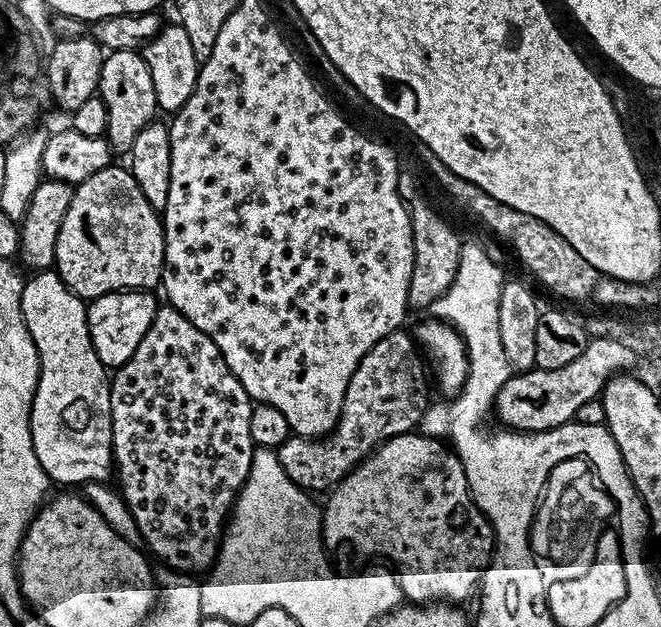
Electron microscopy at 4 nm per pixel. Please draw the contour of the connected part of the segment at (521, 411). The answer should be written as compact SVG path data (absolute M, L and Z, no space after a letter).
M608 337L589 339L586 350L569 362L566 366L558 366L558 370L542 370L534 367L531 371L517 371L509 375L505 384L500 386L494 405L494 416L501 420L505 429L514 432L548 432L551 428L560 428L566 423L575 421L579 408L586 406L586 402L597 399L603 393L608 381L613 376L627 373L632 363L637 362L638 356L621 342L612 341Z

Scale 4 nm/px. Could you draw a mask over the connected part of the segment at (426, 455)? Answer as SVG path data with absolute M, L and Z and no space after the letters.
M413 430L390 438L380 445L372 455L361 460L335 488L327 493L324 508L322 504L322 543L329 553L353 552L356 556L381 556L393 564L396 580L401 593L412 602L464 602L468 595L477 591L482 580L482 573L488 567L494 551L494 533L492 523L485 518L480 507L472 501L472 492L468 489L468 479L464 473L464 461L456 455L451 447L444 448L445 441L431 434L421 434Z

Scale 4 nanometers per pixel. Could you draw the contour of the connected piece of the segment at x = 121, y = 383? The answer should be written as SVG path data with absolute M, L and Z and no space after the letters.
M164 302L159 305L150 322L150 330L138 342L138 350L128 361L115 369L110 380L110 414L112 415L112 463L114 465L114 480L118 485L120 497L126 502L130 514L134 514L134 522L140 531L143 547L153 557L160 559L159 563L165 568L171 568L173 572L185 574L207 573L216 563L216 556L220 552L220 542L226 531L228 517L233 504L236 503L236 493L240 491L246 478L250 474L254 445L250 438L250 414L253 406L252 397L246 394L242 382L226 366L226 358L222 358L222 350L214 346L214 342L186 314L182 314L171 304Z

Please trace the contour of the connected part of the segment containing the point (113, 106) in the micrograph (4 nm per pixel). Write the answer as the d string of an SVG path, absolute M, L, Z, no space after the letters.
M137 49L108 52L102 62L98 95L106 102L106 139L117 153L127 153L132 147L138 130L157 119L158 109L154 94L154 81L150 78L150 66Z

